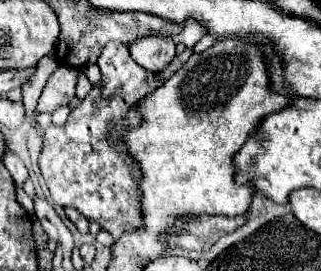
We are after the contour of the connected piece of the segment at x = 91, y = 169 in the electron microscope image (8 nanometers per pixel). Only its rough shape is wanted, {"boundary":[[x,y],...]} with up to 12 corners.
{"boundary":[[109,41],[39,169],[57,205],[141,229],[141,169],[117,129],[165,79]]}

